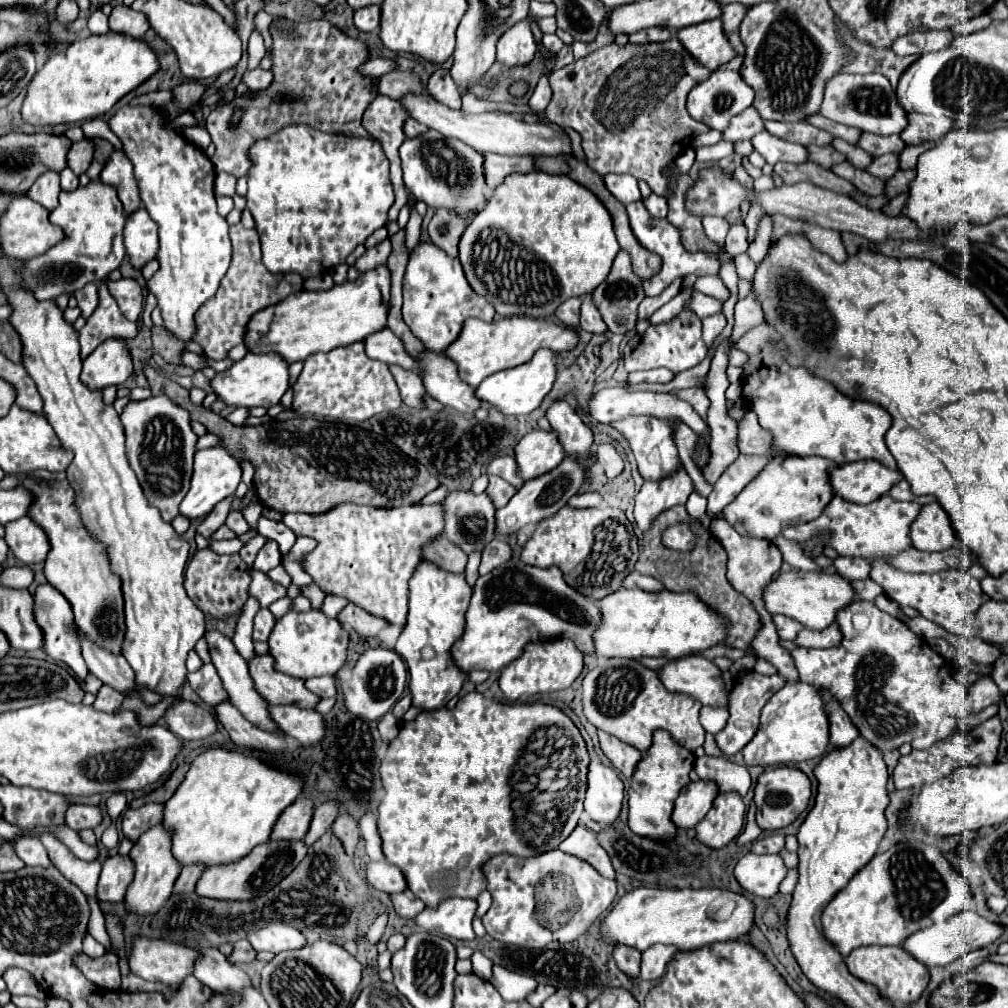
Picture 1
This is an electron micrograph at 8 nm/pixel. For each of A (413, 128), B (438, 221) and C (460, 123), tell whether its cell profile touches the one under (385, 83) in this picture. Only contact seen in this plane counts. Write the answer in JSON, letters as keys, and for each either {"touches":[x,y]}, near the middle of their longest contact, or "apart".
{"A":"apart","B":"apart","C":{"touches":[413,92]}}

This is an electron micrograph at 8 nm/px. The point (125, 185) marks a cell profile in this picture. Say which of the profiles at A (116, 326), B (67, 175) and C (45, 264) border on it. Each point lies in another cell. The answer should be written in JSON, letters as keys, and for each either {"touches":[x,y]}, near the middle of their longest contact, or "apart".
{"A":"apart","B":"apart","C":{"touches":[116,194]}}

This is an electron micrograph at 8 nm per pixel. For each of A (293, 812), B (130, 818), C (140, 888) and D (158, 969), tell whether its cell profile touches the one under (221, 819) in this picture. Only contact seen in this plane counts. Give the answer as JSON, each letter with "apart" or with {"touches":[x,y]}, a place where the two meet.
{"A":{"touches":[280,815]},"B":{"touches":[163,812]},"C":{"touches":[171,843]},"D":"apart"}

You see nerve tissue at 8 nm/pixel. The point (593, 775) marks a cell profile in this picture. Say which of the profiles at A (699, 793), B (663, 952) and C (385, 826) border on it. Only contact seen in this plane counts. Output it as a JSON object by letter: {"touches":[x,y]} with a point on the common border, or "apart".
{"A":"apart","B":"apart","C":{"touches":[586,786]}}

